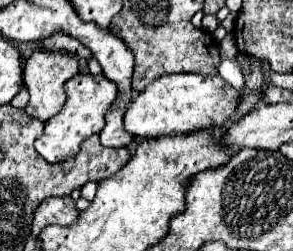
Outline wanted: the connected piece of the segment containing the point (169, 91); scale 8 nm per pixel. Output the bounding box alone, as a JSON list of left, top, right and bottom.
[124,74,238,138]

